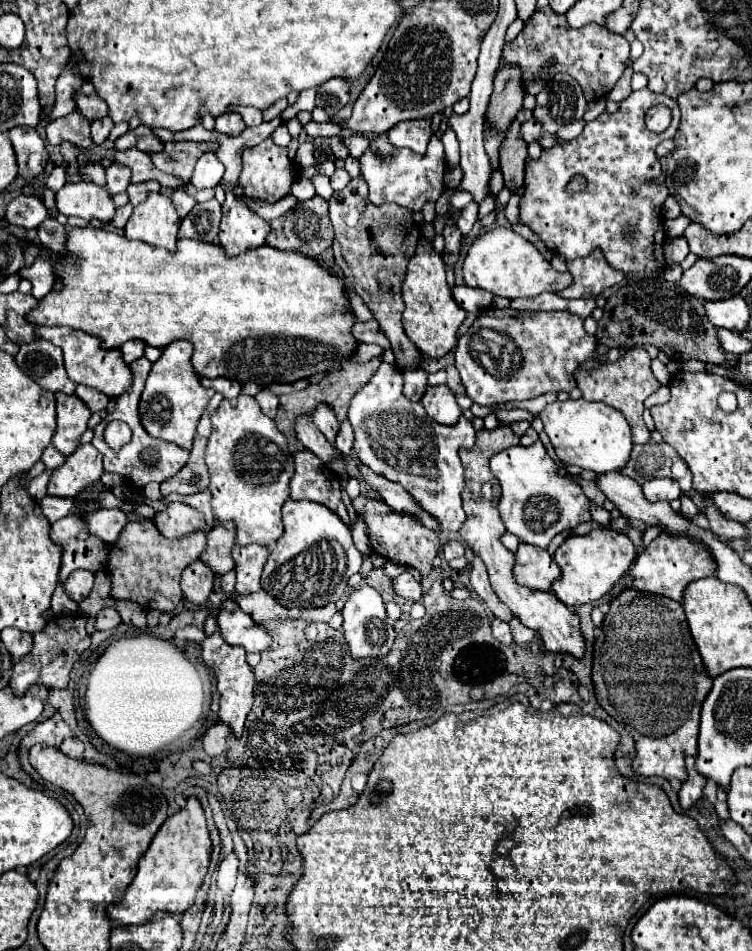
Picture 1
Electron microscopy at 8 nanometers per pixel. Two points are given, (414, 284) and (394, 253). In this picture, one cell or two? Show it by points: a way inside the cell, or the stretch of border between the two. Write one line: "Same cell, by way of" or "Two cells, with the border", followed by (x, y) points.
Two cells, with the border (422, 356), (417, 346), (407, 337), (402, 324), (405, 304), (402, 298), (401, 287), (407, 265), (415, 254), (417, 245), (423, 238)

